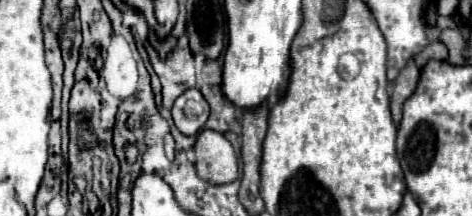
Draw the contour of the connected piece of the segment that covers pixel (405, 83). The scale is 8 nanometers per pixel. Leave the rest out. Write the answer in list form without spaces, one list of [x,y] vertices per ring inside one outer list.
[[[411,58],[407,62],[407,66],[395,78],[395,86],[393,86],[393,92],[391,92],[391,114],[393,114],[395,124],[401,122],[403,102],[413,94],[413,90],[417,86],[417,80],[419,80],[419,68],[417,68],[415,60]]]

